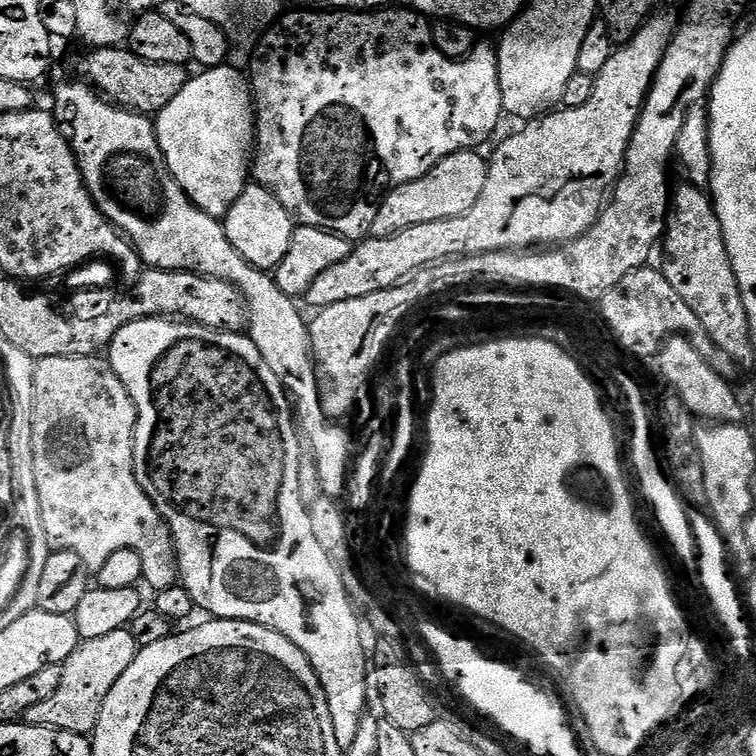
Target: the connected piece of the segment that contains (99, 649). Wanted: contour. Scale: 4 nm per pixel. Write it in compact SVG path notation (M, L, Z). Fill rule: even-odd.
M131 627L114 630L103 638L81 640L80 645L66 658L62 670L62 686L38 706L30 706L26 710L23 723L35 728L53 728L63 732L73 732L79 736L95 733L98 718L102 714L102 706L106 702L106 694L114 690L118 678L130 670L130 662L134 662L138 649L134 642Z

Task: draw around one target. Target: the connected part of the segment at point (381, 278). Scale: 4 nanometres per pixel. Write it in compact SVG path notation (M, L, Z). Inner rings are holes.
M665 10L657 11L644 21L629 40L623 41L613 51L610 62L602 66L592 82L590 102L577 108L561 107L548 112L539 119L527 121L521 132L508 136L496 148L488 160L486 190L482 198L466 214L454 218L442 218L438 222L422 222L422 226L410 226L396 236L378 238L369 235L353 247L352 252L330 270L320 274L310 284L302 297L312 310L335 306L349 298L366 298L366 294L378 294L405 283L424 268L443 264L461 256L477 256L487 252L514 252L532 250L537 246L563 246L569 240L576 240L586 234L600 219L606 197L615 189L620 173L624 171L624 159L630 146L630 138L636 129L640 111L658 66L670 46L672 36L678 27L677 17Z

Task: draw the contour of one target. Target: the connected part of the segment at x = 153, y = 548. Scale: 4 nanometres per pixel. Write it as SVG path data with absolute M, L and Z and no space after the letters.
M103 355L71 356L70 358L42 358L36 361L34 370L34 402L32 403L34 418L34 478L38 481L38 506L42 506L42 526L46 530L49 549L61 552L70 550L82 558L89 574L94 574L106 566L110 554L118 554L118 550L134 550L138 558L142 558L145 573L172 572L178 568L176 543L172 537L170 526L162 518L162 514L154 506L154 502L142 490L134 470L134 434L136 433L136 407L118 374L114 374L112 365Z

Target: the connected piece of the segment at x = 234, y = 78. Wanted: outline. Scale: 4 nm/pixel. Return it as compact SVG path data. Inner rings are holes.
M236 66L203 69L199 73L201 76L193 75L189 78L186 86L182 86L178 98L174 98L174 102L170 102L170 106L166 106L154 120L158 146L162 146L170 174L192 199L194 206L217 218L228 215L230 206L234 206L245 184L249 183L250 161L254 156L256 109L249 77L239 71L243 72Z

